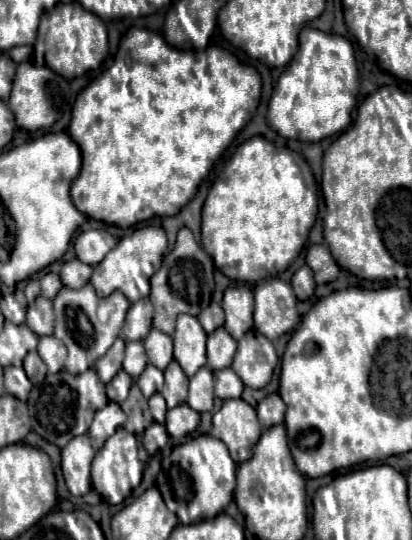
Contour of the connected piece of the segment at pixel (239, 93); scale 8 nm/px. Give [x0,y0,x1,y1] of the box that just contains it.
[67,27,261,227]

